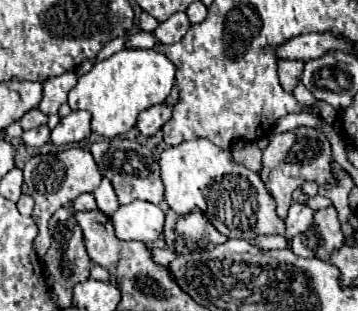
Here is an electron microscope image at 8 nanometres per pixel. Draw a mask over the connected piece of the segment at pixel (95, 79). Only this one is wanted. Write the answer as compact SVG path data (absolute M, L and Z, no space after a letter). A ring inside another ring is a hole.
M122 49L112 57L98 61L68 93L72 111L84 109L92 115L92 131L102 137L116 137L128 133L140 111L166 101L174 85L172 61L154 49Z

